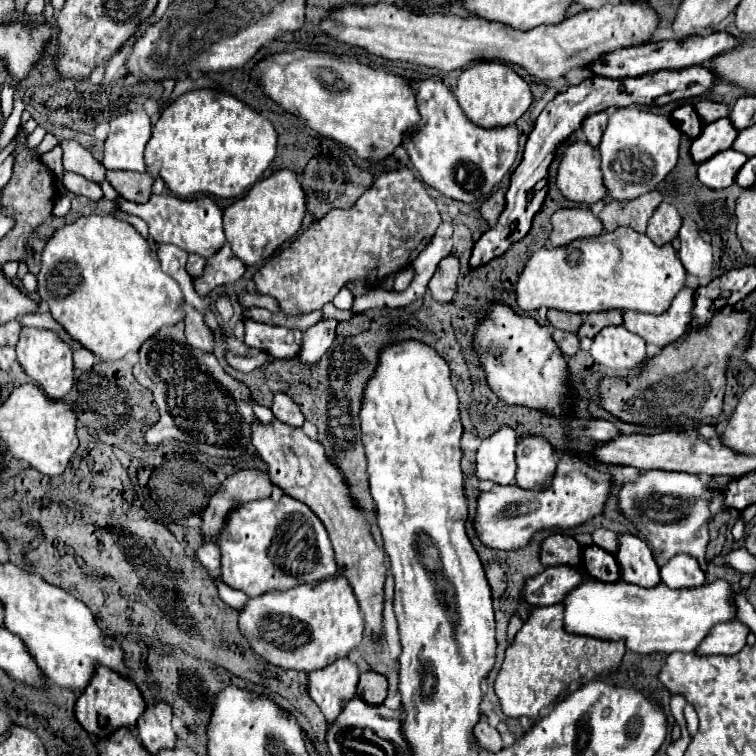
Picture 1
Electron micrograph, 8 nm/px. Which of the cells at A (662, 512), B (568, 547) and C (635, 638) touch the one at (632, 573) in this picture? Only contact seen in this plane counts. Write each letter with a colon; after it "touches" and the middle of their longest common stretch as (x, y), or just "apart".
A: touches (649, 546)
B: apart
C: touches (639, 584)

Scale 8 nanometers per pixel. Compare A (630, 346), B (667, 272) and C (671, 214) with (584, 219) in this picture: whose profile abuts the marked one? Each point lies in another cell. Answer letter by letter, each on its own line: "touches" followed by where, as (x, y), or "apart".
A: apart
B: touches (575, 240)
C: apart

